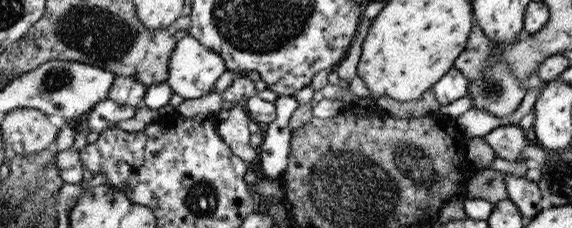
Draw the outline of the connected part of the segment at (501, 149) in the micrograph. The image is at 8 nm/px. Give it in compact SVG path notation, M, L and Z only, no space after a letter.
M517 125L500 126L483 138L494 149L496 157L510 162L526 162L523 152L530 142Z

